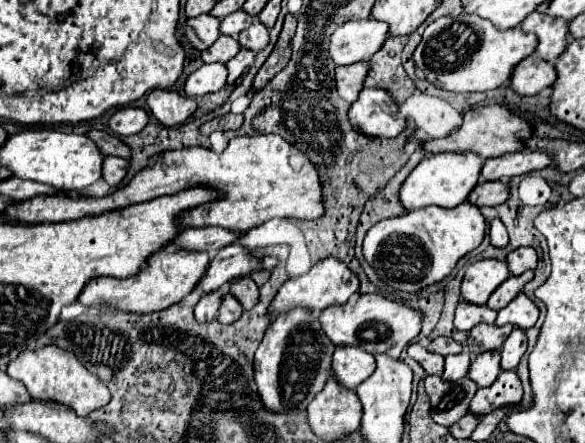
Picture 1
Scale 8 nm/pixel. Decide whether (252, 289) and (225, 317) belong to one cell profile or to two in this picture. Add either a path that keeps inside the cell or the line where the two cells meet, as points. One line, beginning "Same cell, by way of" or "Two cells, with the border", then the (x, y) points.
Two cells, with the border (226, 290), (234, 295), (234, 298), (237, 299), (237, 301), (243, 306), (244, 311)

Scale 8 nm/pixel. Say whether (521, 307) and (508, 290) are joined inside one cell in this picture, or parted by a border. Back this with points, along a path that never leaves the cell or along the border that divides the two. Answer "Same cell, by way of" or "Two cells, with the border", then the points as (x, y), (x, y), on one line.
Two cells, with the border (498, 312), (501, 309), (508, 307), (513, 302), (513, 299), (516, 299), (517, 295), (520, 295), (522, 292)

